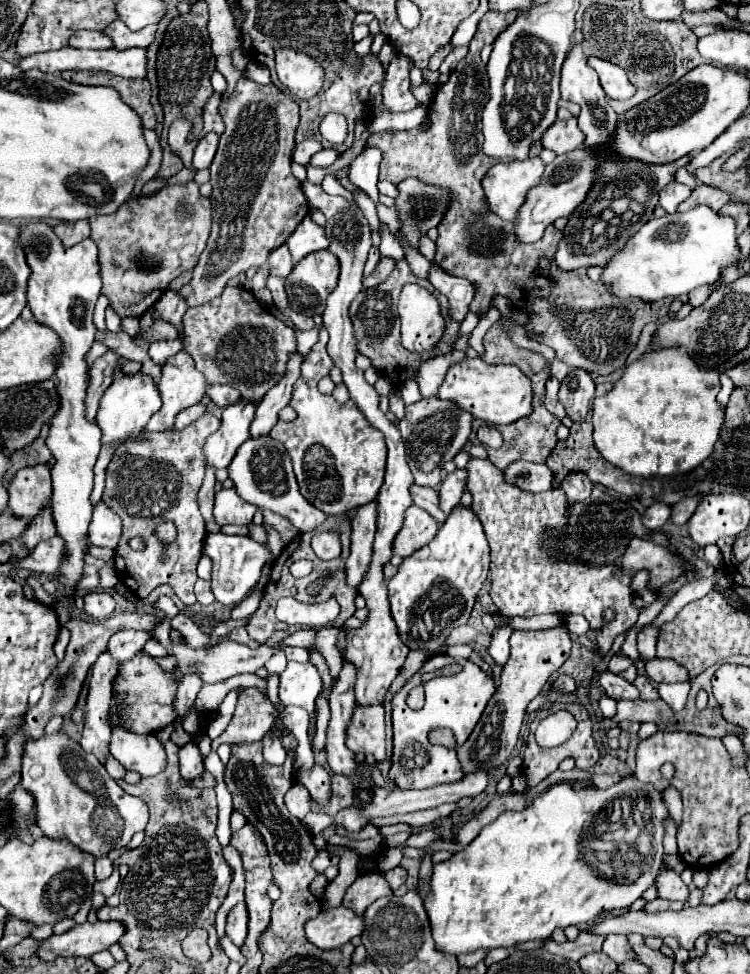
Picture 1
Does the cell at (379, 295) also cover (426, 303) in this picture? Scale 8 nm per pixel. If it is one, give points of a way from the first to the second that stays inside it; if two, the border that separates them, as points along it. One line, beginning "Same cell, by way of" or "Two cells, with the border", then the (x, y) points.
Two cells, with the border (399, 300), (397, 307), (399, 321)

